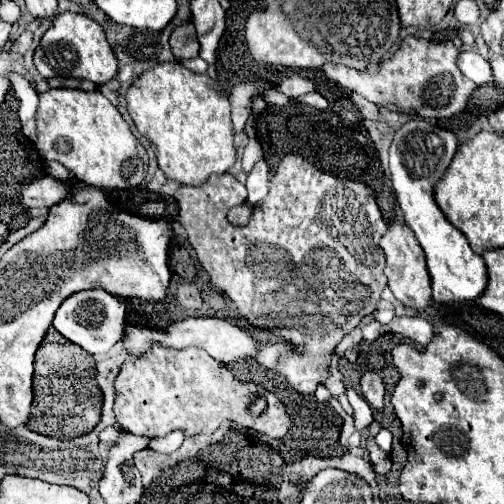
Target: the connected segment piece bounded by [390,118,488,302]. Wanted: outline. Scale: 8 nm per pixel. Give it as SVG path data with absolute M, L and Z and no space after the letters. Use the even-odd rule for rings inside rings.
M424 118L402 124L396 130L390 146L390 172L396 200L404 212L406 226L414 232L418 244L426 254L434 302L474 300L476 296L480 296L480 292L484 292L488 280L482 256L478 256L470 248L464 234L446 220L434 200L434 186L440 176L444 176L456 150L458 138L450 130L438 128Z

